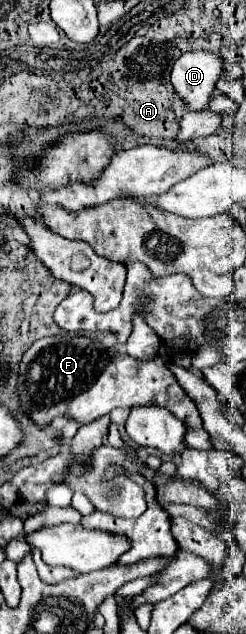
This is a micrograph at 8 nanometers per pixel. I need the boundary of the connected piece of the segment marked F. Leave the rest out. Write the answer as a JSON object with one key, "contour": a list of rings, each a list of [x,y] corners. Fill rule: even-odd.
{"contour":[[[85,336],[37,340],[21,360],[17,392],[23,410],[39,426],[45,426],[55,416],[69,416],[83,424],[109,414],[117,407],[158,405],[187,424],[185,444],[189,448],[211,448],[209,434],[203,430],[195,402],[177,384],[161,358],[137,360],[115,348],[103,348],[99,342]]]}

